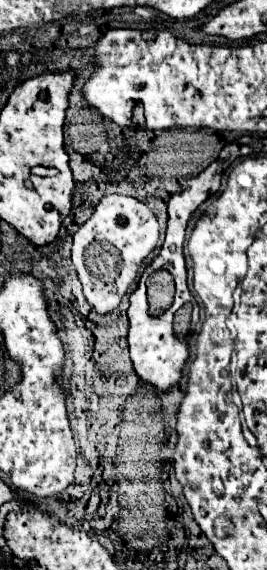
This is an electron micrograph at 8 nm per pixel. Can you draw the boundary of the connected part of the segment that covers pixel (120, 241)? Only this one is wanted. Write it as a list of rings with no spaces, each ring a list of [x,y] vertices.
[[[120,194],[100,200],[92,218],[74,234],[72,246],[72,262],[78,270],[84,296],[96,312],[106,314],[120,304],[128,286],[136,278],[142,260],[156,248],[158,236],[158,220],[144,202]]]

